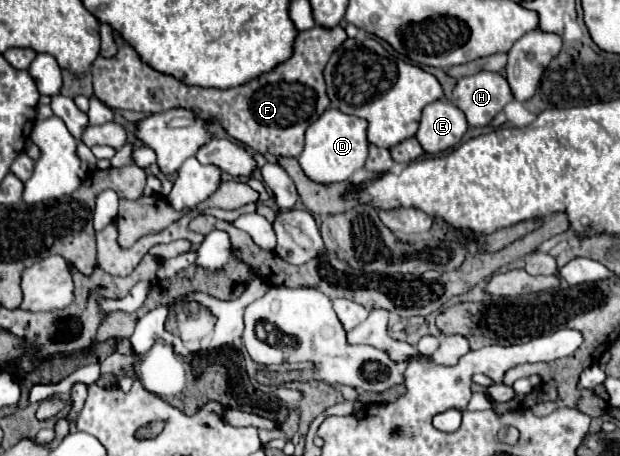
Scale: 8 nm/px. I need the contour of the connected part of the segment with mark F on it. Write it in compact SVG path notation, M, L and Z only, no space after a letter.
M313 27L309 31L301 31L295 41L295 53L289 61L241 87L223 91L185 85L175 77L163 75L141 63L133 47L121 45L115 57L97 57L93 63L93 91L99 101L113 109L129 109L139 113L161 113L175 107L199 109L201 113L221 121L233 139L257 153L297 157L303 151L305 129L311 125L311 117L315 121L329 109L331 101L327 99L323 67L345 39L347 35L343 27Z

